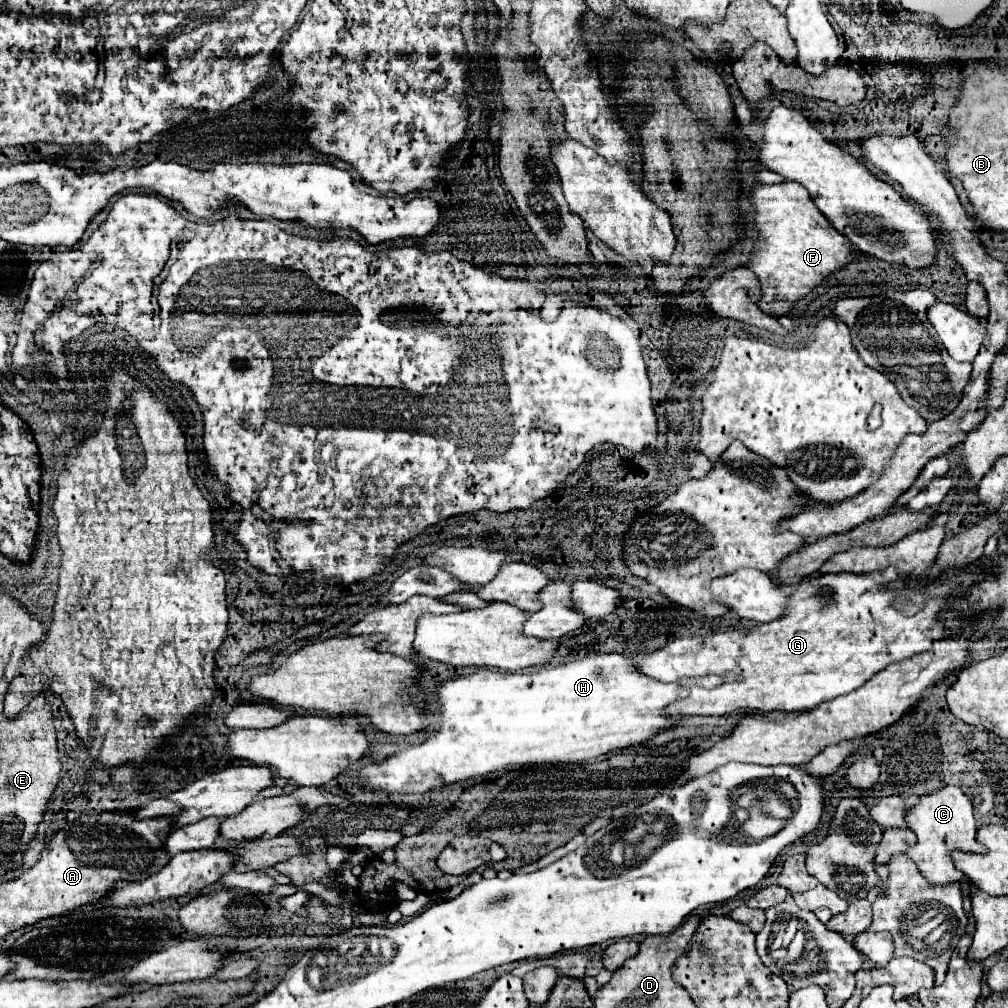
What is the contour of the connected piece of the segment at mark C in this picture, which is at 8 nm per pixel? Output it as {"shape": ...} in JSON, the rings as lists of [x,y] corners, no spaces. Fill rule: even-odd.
{"shape":[[[946,786],[928,796],[920,796],[920,804],[908,810],[906,822],[908,828],[918,836],[918,842],[908,850],[908,858],[916,862],[920,874],[924,874],[924,878],[928,878],[928,882],[932,884],[944,882],[960,884],[962,880],[966,880],[966,876],[954,868],[952,862],[954,850],[972,854],[984,852],[984,846],[976,842],[976,822],[972,816],[972,804],[968,796],[956,786]]]}

